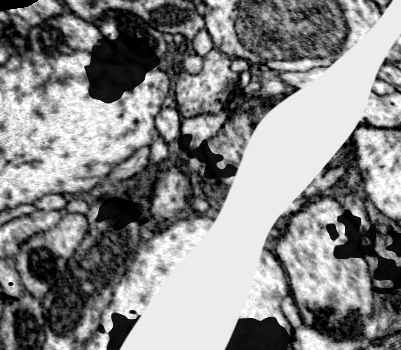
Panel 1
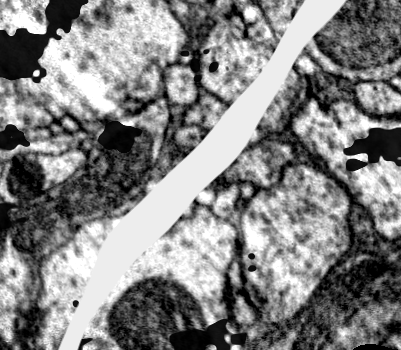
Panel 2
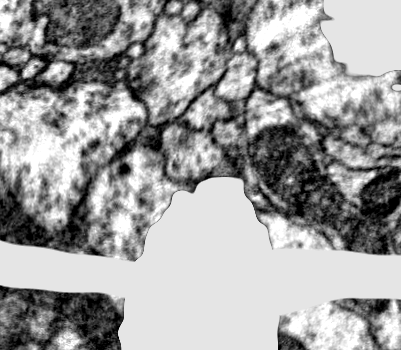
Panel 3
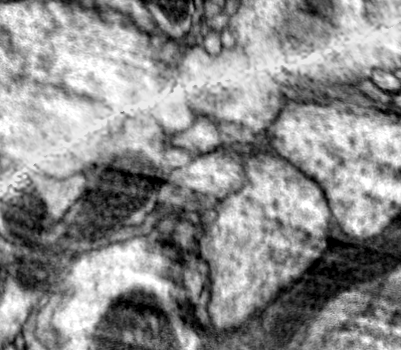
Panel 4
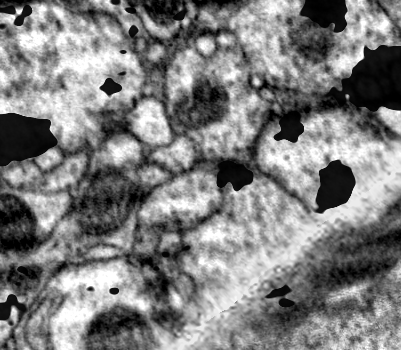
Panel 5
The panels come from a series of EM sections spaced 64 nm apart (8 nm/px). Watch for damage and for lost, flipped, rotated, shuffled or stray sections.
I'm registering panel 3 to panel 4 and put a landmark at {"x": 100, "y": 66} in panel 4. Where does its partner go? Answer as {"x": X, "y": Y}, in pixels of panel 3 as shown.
{"x": 301, "y": 23}

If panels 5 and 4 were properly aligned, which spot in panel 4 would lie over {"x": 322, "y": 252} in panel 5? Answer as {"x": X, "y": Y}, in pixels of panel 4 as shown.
{"x": 323, "y": 261}

